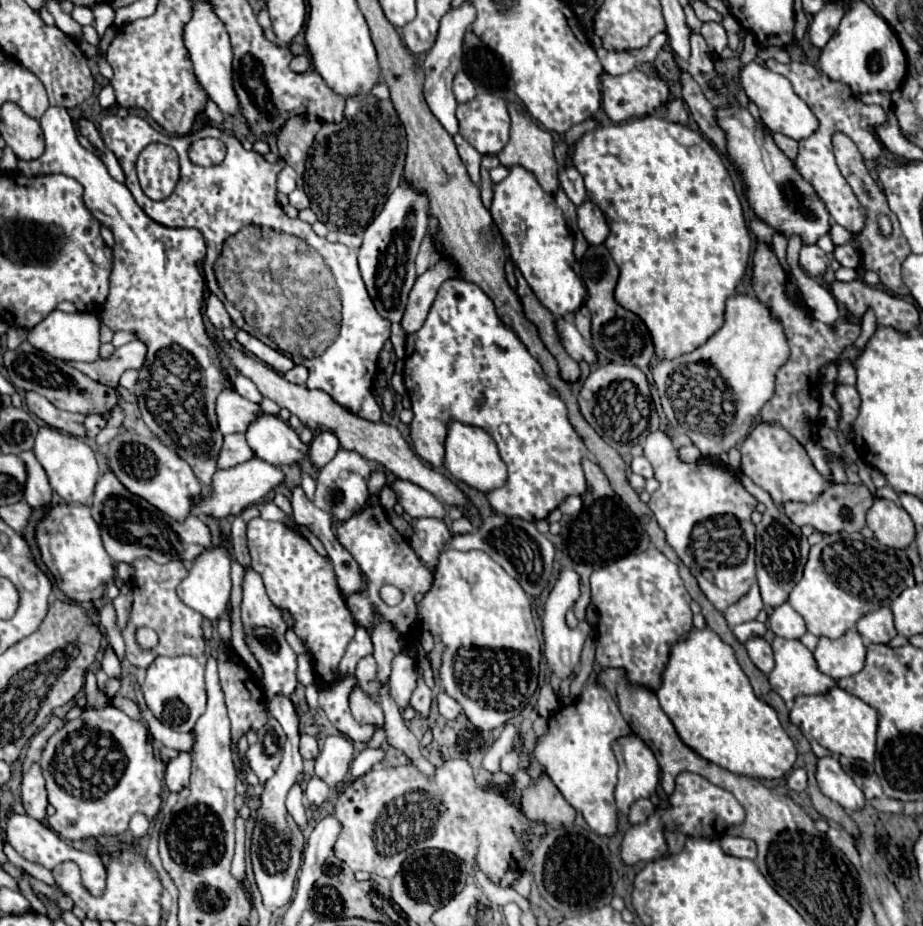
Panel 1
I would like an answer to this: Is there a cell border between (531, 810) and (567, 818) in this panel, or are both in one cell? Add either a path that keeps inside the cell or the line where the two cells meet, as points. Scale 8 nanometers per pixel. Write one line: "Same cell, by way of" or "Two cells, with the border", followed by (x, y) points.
Same cell, by way of (549, 810)

